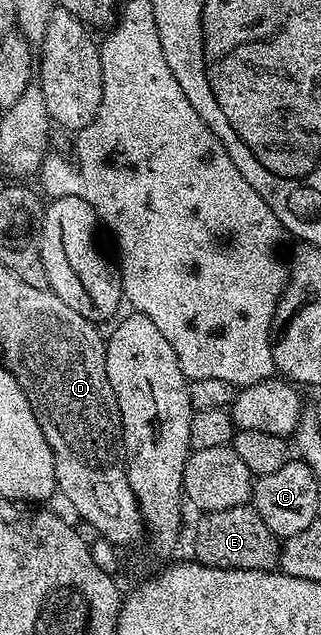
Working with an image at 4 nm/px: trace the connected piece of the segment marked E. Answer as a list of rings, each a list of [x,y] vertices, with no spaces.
[[[250,504],[232,506],[228,510],[216,510],[215,512],[204,512],[197,517],[198,525],[194,528],[194,553],[193,559],[204,566],[213,568],[231,568],[232,570],[264,570],[272,572],[278,568],[278,558],[281,554],[282,544],[272,530],[264,523],[264,518]]]

